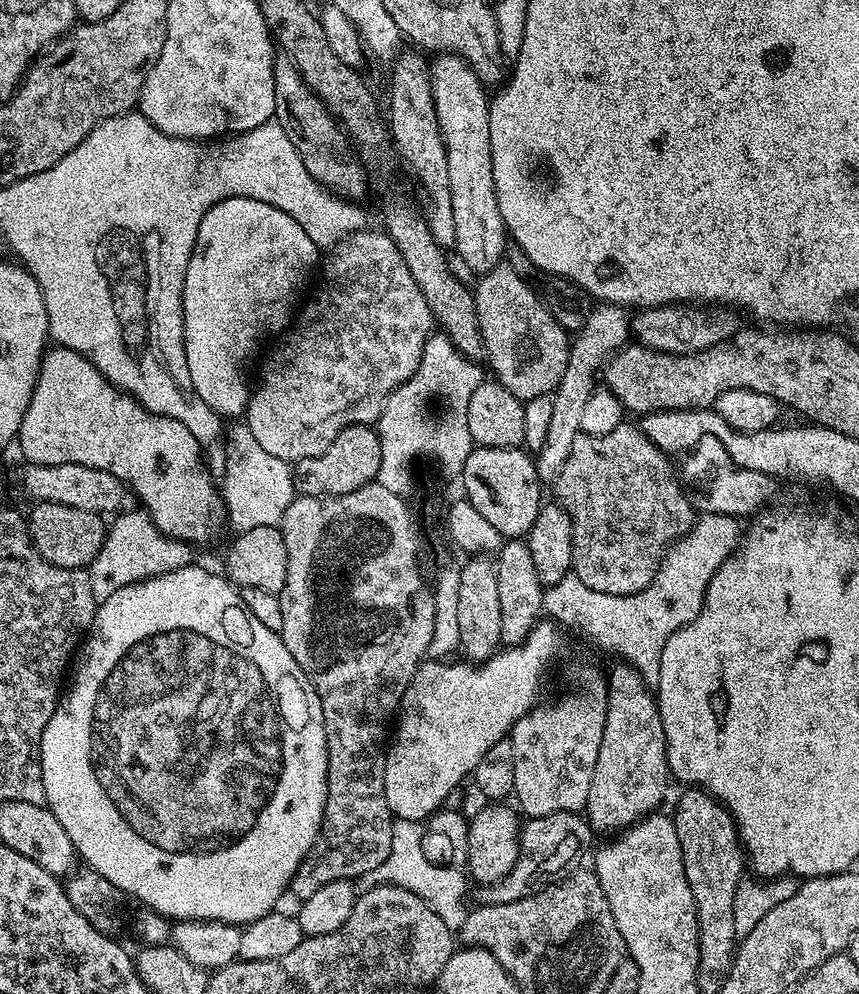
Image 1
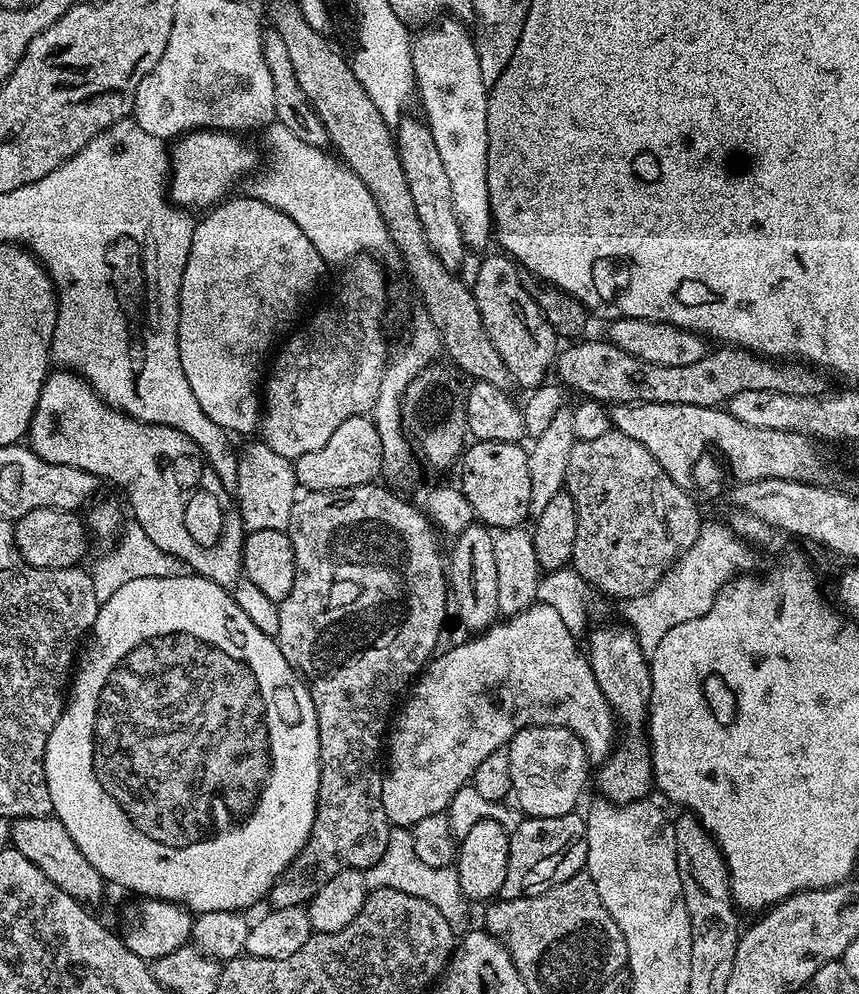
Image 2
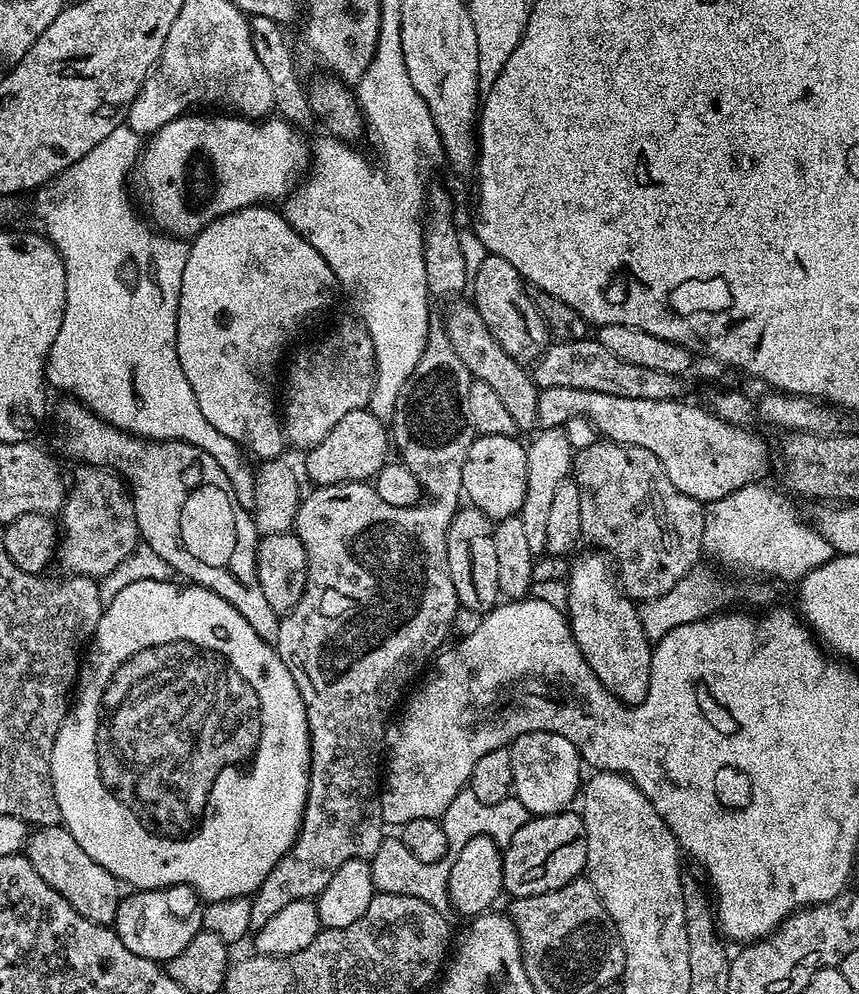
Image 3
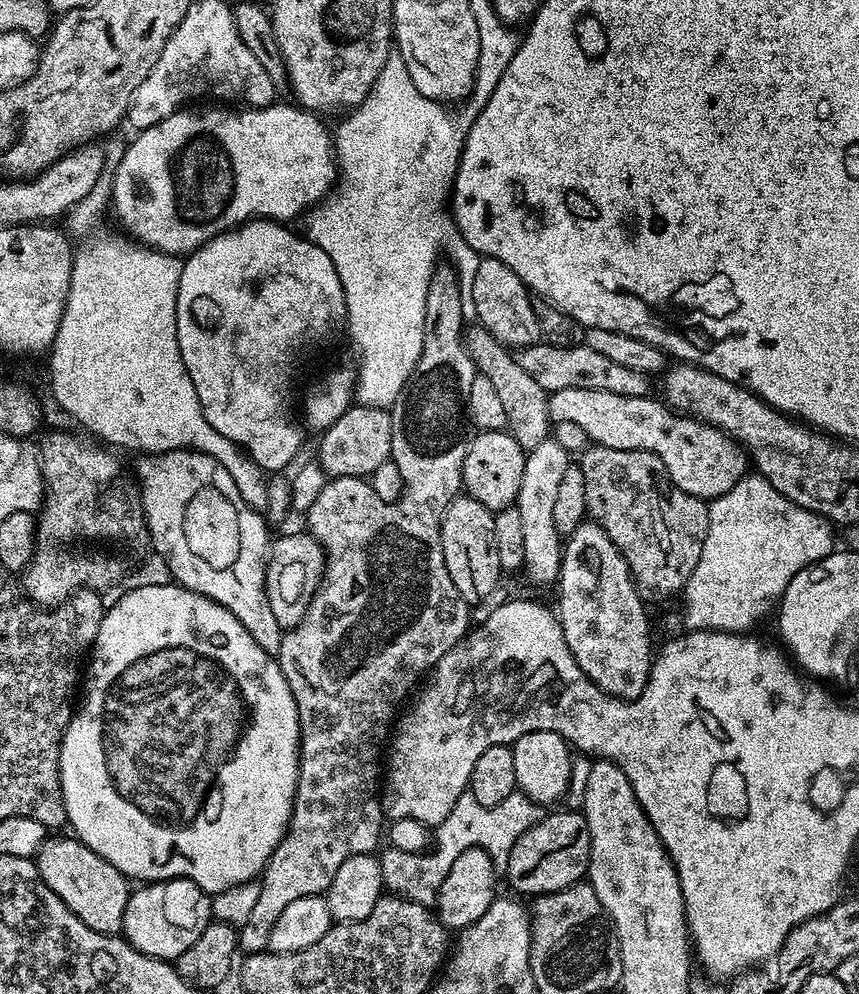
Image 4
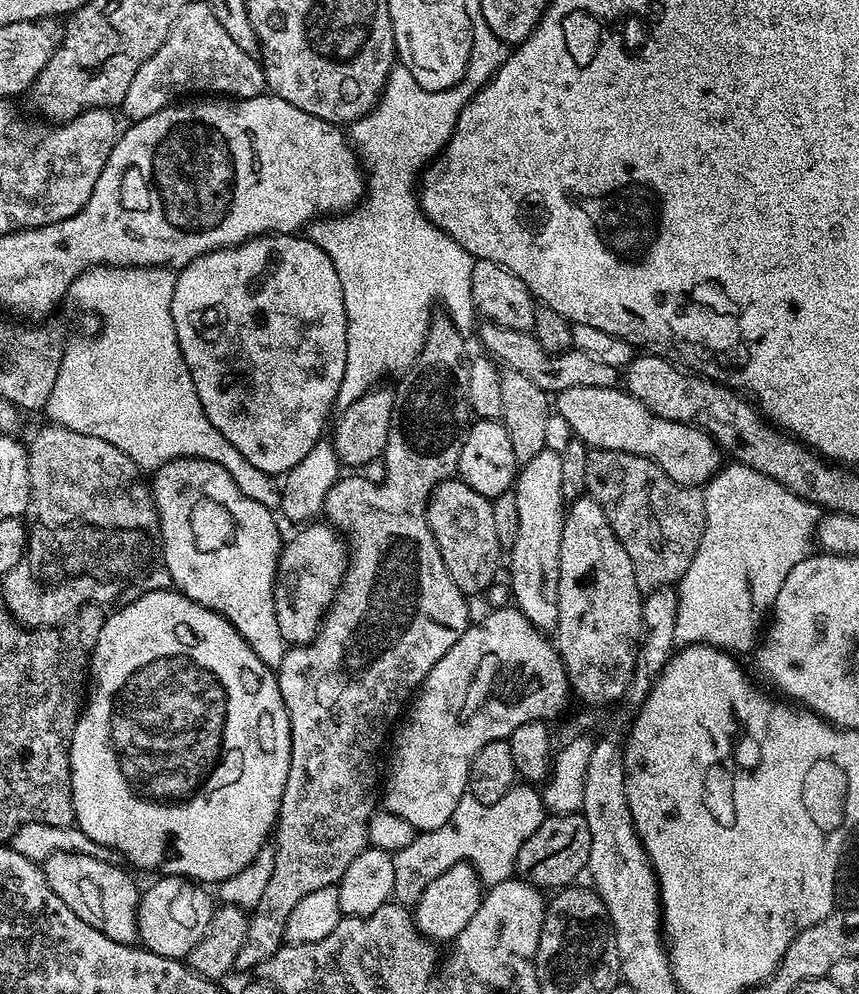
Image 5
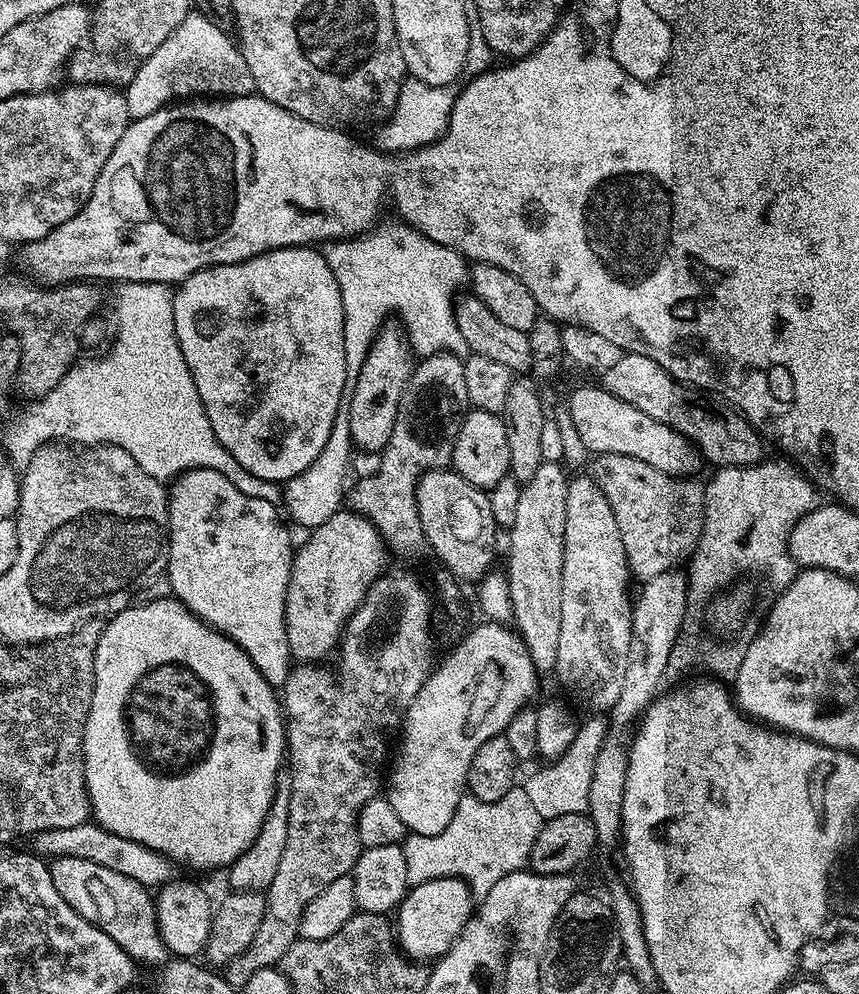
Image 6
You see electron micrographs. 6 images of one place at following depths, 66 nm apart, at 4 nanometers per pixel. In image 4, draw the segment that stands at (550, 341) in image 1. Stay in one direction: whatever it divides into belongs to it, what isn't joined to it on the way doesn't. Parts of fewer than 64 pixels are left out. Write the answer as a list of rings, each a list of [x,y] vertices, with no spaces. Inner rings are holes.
[[[492,256],[483,257],[478,262],[478,271],[474,273],[470,299],[472,299],[472,304],[470,300],[471,311],[473,308],[480,315],[479,323],[487,332],[494,334],[494,338],[498,338],[501,344],[518,349],[525,348],[528,344],[541,343],[542,337],[538,318],[532,305],[533,297],[530,295],[527,286],[522,282],[522,278],[518,278],[518,274],[514,274],[514,270],[510,270],[510,266],[506,266],[506,262],[498,262]]]

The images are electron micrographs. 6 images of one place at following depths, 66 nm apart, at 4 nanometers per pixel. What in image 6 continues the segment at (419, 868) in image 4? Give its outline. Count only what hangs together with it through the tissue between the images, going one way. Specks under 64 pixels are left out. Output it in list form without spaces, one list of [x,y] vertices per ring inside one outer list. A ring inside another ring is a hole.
[[[513,786],[498,802],[482,802],[471,794],[461,796],[458,802],[458,810],[454,810],[454,818],[450,818],[450,826],[442,830],[442,834],[430,834],[429,836],[409,835],[403,841],[402,847],[406,854],[406,878],[409,885],[421,884],[434,878],[446,878],[457,876],[468,883],[473,897],[482,898],[490,894],[494,882],[506,878],[506,874],[528,868],[530,850],[534,850],[534,842],[538,838],[542,827],[542,819],[537,810],[534,810],[529,795],[522,786]]]

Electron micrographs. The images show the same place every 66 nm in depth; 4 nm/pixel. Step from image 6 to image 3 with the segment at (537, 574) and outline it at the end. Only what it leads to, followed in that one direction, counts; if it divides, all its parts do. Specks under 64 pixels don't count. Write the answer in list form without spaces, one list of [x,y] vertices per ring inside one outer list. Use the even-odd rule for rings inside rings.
[[[563,427],[545,428],[537,431],[532,438],[532,444],[527,445],[526,502],[522,502],[519,516],[522,518],[526,543],[529,544],[532,553],[540,554],[547,546],[546,526],[548,526],[549,509],[552,507],[554,494],[557,493],[562,481],[569,479],[574,468],[574,450],[570,446],[570,438],[566,438]]]

